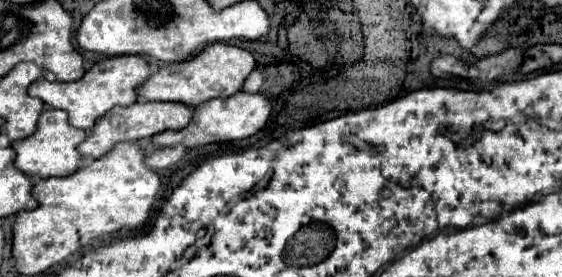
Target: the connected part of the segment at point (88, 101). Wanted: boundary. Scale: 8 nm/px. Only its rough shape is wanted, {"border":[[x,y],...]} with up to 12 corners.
{"border":[[142,57],[94,63],[74,83],[36,79],[32,97],[88,131],[138,99]]}

